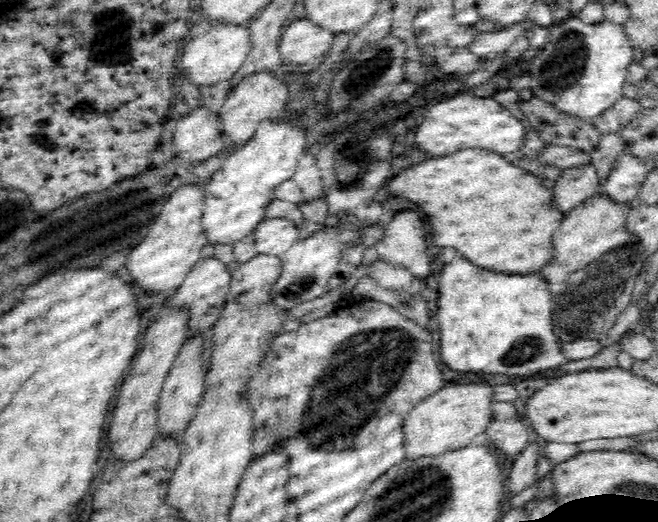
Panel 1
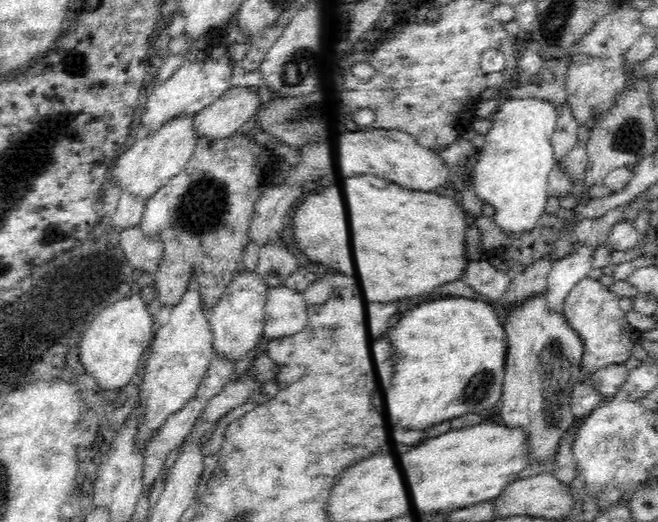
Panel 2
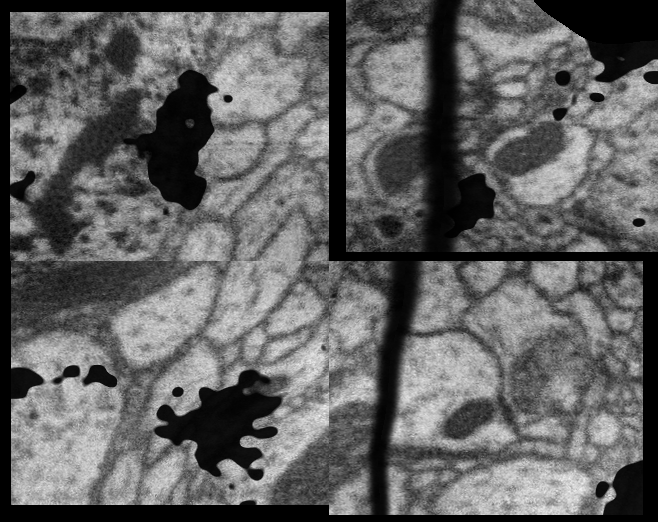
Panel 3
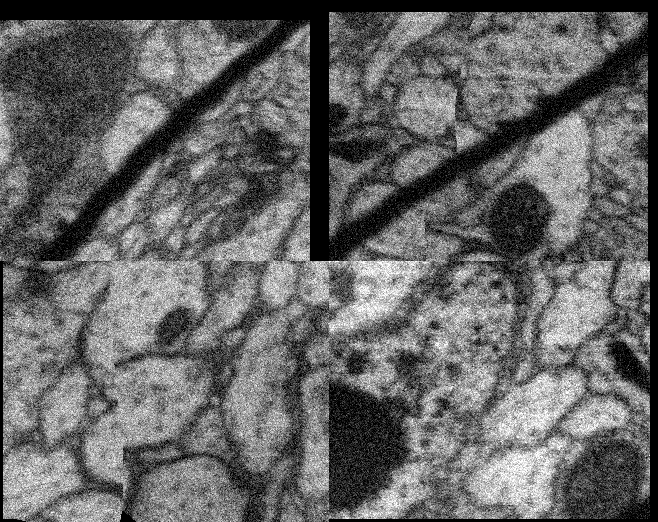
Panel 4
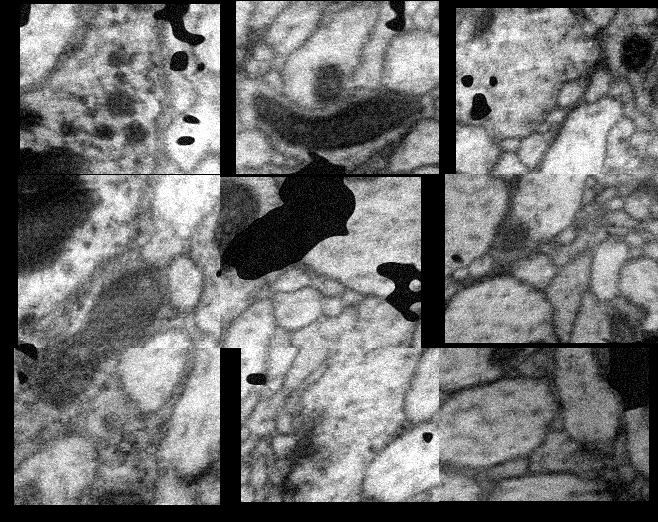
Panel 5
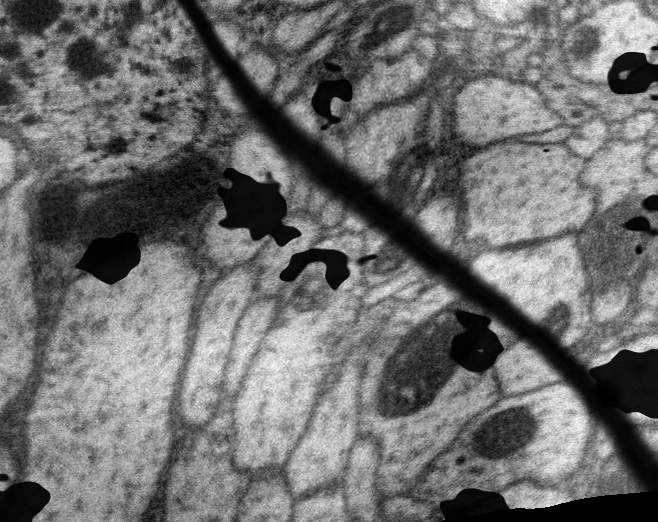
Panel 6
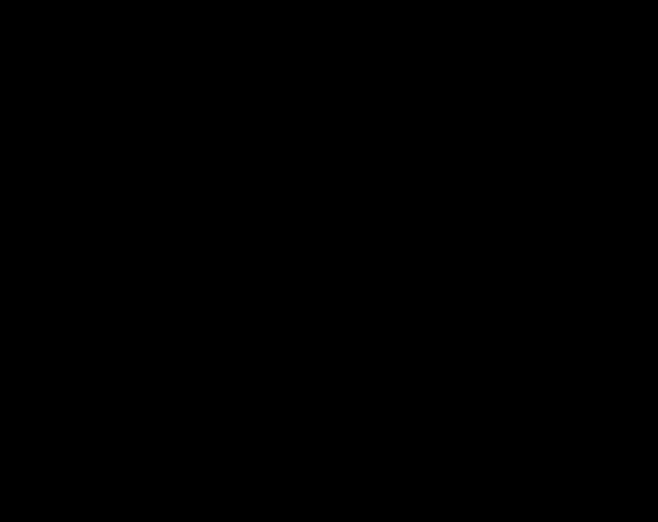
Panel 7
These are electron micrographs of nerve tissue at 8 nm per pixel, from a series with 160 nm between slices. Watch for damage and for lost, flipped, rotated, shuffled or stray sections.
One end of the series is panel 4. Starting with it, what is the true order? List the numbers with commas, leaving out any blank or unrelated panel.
4, 5, 2, 3, 1, 6

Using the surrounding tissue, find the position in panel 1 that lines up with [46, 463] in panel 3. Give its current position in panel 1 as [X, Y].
[41, 412]

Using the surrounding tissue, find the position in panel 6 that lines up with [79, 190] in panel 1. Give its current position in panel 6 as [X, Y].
[116, 179]

